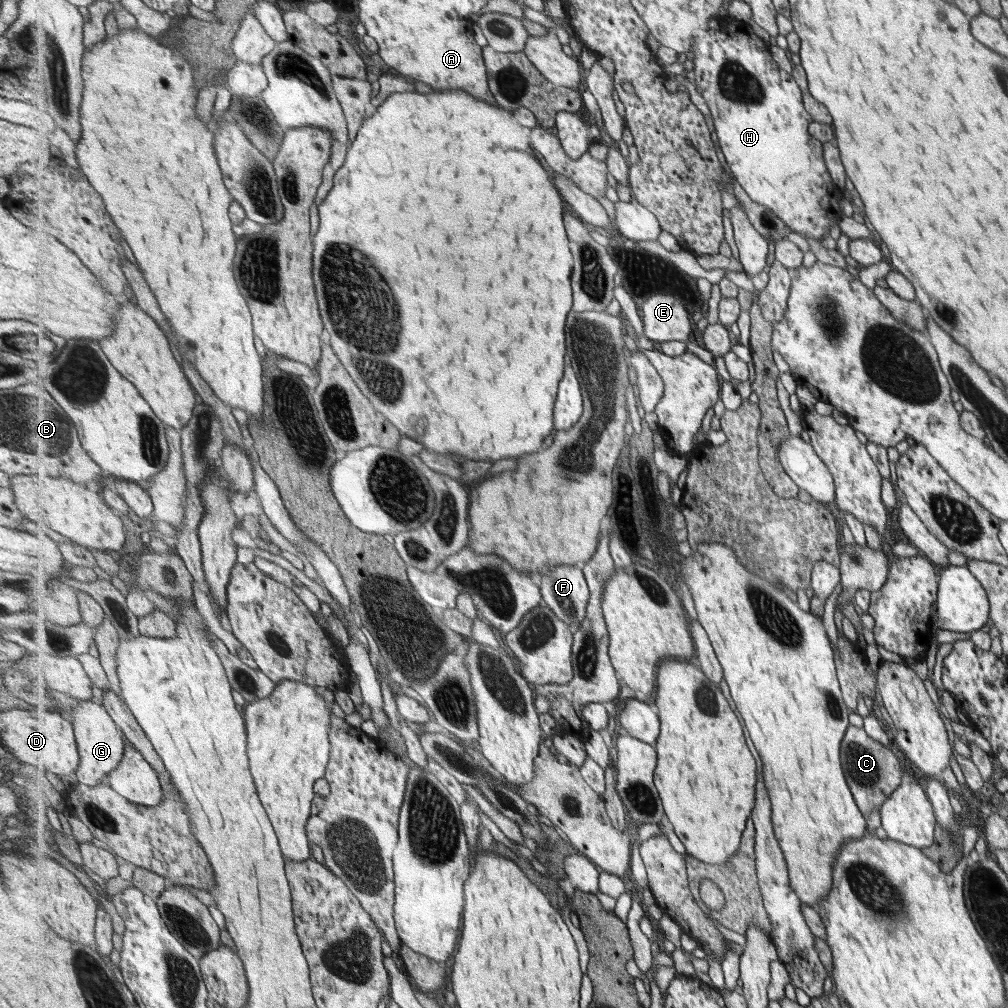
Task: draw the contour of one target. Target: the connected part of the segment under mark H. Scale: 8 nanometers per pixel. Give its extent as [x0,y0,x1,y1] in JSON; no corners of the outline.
[689,17,843,239]

